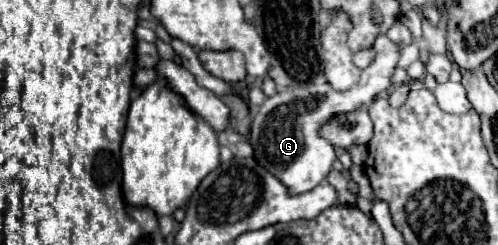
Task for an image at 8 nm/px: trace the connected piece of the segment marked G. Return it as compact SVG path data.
M380 35L374 43L378 47L376 59L362 71L360 81L356 87L348 91L336 91L334 87L328 87L328 83L316 83L316 87L306 89L294 89L294 91L278 91L260 105L260 111L256 113L252 121L252 133L250 143L254 147L256 161L270 173L274 173L290 193L304 193L314 189L318 183L322 183L332 169L332 163L336 161L336 151L328 139L320 137L320 127L328 123L328 119L356 111L362 105L370 105L378 93L388 91L392 85L390 77L398 63L398 47L384 35Z

